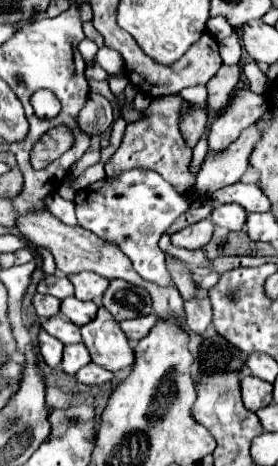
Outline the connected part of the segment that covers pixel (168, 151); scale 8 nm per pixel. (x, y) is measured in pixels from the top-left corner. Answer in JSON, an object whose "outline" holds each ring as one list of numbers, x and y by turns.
{"outline":[[175,94,153,98,151,106,147,108,147,118,143,118,143,122,127,124,121,146,105,164,107,176,115,176,115,174,121,174,123,170,131,170,131,168,149,168,149,170,159,172,171,186,175,186,175,190,179,190,179,194,183,194,189,200,197,200,195,176,189,170,193,150,187,150,181,130,179,130,181,106,183,106,183,100]]}

